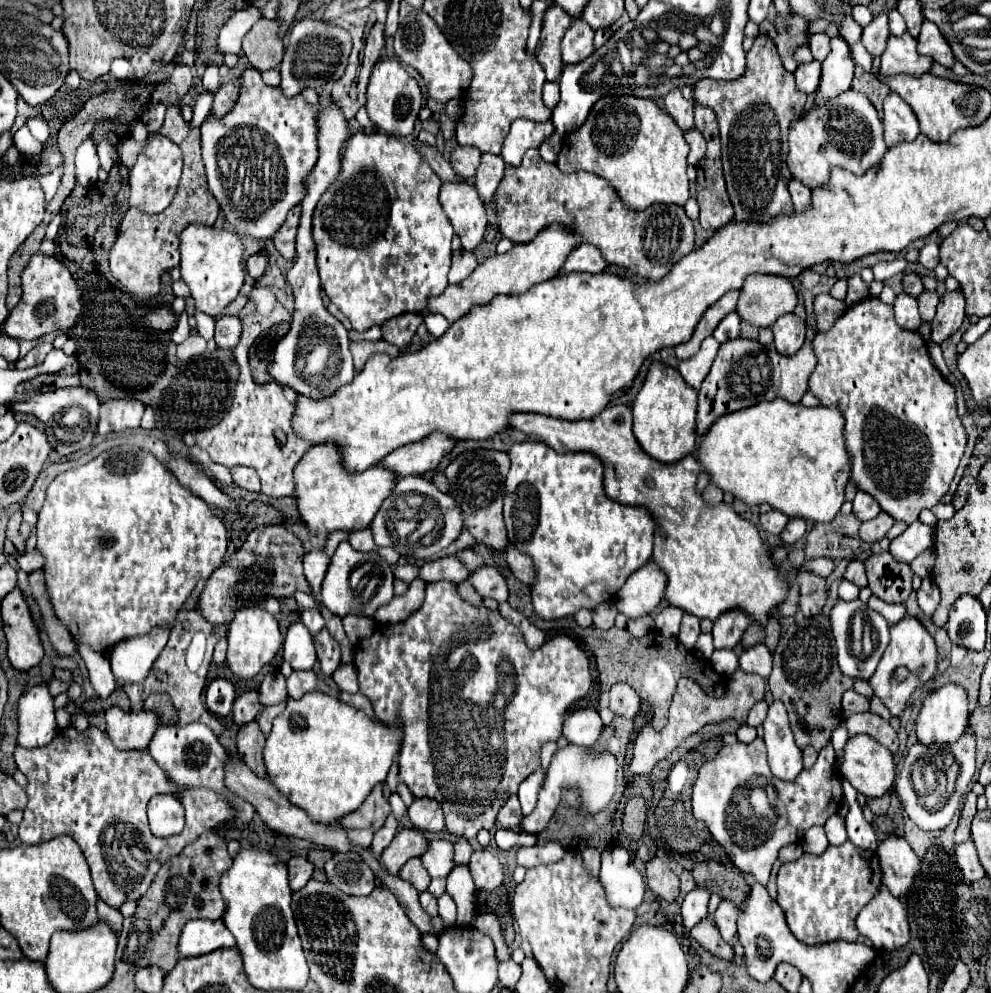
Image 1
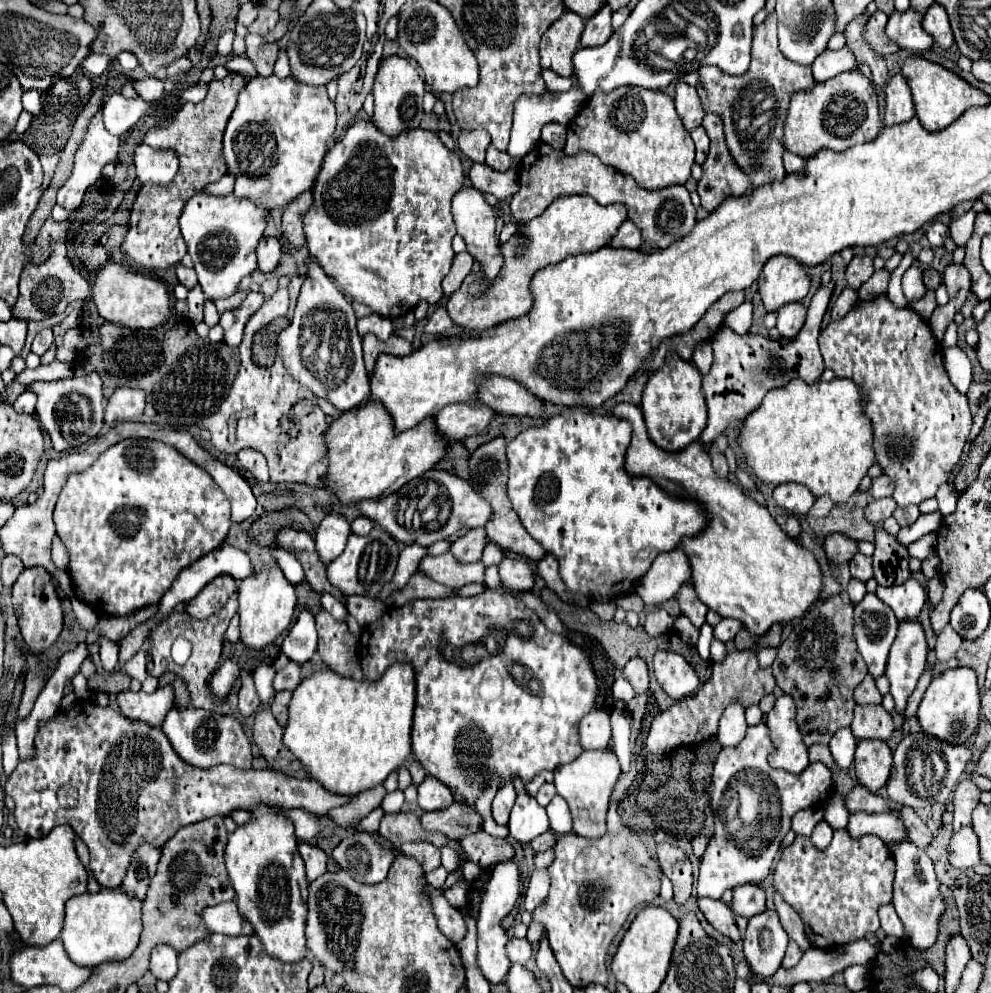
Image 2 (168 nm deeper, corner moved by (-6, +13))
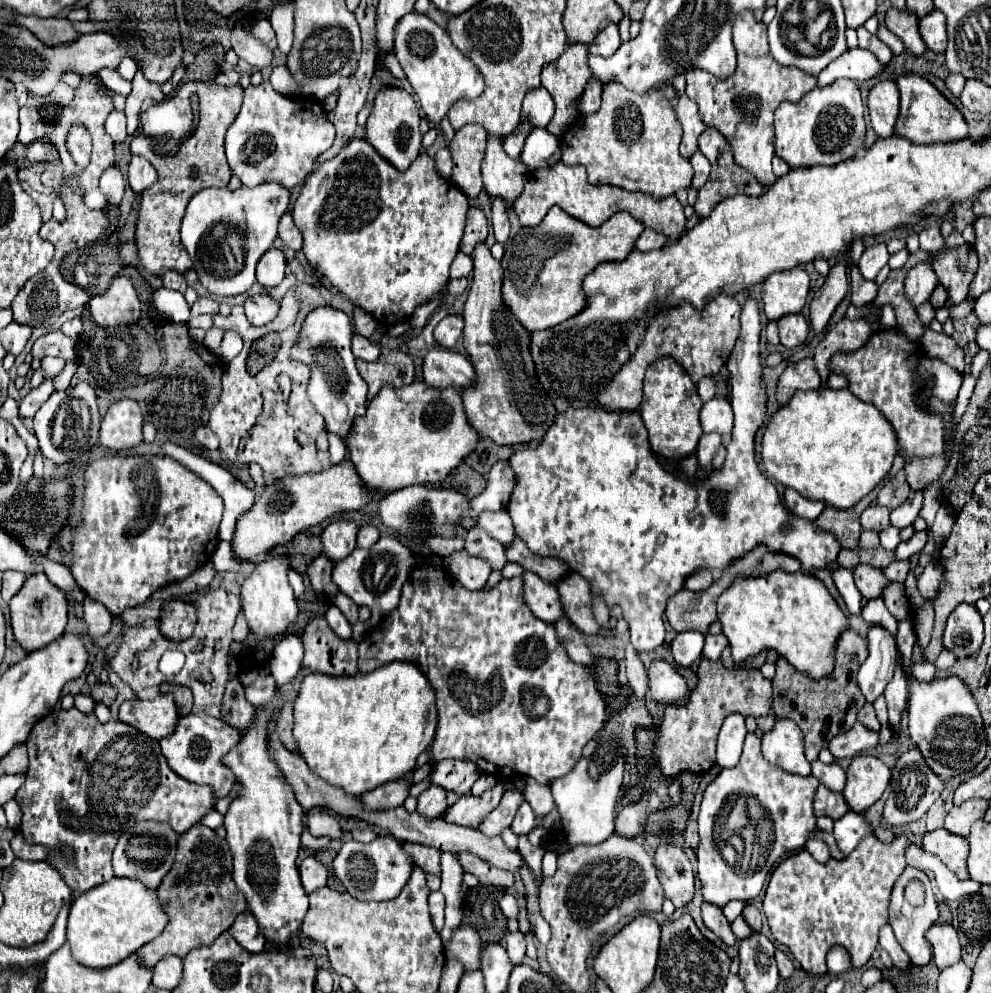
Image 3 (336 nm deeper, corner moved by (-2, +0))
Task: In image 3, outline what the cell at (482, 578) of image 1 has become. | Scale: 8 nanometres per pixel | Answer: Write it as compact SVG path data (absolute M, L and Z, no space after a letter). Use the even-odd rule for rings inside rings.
M530 571L522 575L522 581L524 581L524 601L538 619L554 623L554 619L560 619L564 615L562 605L558 603L558 593L554 591L552 583L542 581L538 575Z

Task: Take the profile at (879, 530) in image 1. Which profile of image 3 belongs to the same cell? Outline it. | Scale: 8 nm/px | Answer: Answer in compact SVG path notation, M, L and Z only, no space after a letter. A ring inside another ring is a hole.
M872 505L872 507L868 507L868 509L862 513L860 521L862 521L862 527L864 527L864 529L870 529L870 531L880 533L880 531L884 531L884 529L890 527L890 509Z

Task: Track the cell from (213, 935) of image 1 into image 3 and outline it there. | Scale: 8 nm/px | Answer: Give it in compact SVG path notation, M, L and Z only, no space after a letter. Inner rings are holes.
M244 911L236 917L236 921L226 929L226 933L230 933L246 951L250 953L260 953L264 951L264 945L266 945L266 939L262 939L256 923L254 923L254 917Z

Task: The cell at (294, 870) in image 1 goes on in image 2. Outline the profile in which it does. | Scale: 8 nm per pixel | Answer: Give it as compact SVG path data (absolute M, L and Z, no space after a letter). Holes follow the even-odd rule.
M306 842L300 844L298 850L300 850L300 856L306 864L306 876L310 882L314 882L318 876L322 876L326 872L326 860L328 858L326 858L324 850L320 850L318 846L306 844Z

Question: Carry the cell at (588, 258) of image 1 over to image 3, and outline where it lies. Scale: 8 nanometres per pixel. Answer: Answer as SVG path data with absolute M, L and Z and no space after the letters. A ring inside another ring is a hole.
M644 229L634 245L634 249L646 253L646 251L652 251L652 249L660 249L662 245L666 243L666 239L662 239L662 235L658 235L656 231L650 231L650 229Z

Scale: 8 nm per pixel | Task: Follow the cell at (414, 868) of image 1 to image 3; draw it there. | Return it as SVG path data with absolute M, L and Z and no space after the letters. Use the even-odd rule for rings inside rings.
M404 843L406 855L412 857L412 861L428 875L440 875L440 851L434 847L418 845L418 843Z

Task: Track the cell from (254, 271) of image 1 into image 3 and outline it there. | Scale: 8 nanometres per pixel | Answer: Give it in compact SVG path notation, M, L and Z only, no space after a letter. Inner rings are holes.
M268 249L256 267L256 281L266 287L272 289L276 285L280 285L280 281L284 279L284 269L286 269L286 257L280 249Z

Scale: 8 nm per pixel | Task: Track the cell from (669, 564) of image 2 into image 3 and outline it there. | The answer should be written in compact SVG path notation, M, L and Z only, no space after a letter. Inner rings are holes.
M698 569L696 573L692 573L686 583L684 583L684 589L690 589L690 591L702 591L704 587L710 587L710 583L714 581L714 575L710 569Z

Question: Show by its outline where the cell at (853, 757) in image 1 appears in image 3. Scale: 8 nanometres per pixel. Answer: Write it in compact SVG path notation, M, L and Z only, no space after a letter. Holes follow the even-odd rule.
M856 755L846 769L846 789L844 799L850 803L850 809L864 813L874 805L890 781L890 769L872 755Z

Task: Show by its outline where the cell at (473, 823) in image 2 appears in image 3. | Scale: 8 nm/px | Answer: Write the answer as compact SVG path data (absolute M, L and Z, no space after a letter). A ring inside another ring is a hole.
M498 783L494 789L486 791L482 797L466 795L466 797L458 799L452 807L448 807L442 813L442 819L446 823L454 823L460 827L480 829L480 823L486 819L486 815L500 803L502 793L504 793L504 785Z

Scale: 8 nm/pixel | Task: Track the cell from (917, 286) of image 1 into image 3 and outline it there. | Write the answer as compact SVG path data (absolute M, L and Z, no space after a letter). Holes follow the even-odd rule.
M938 285L934 291L932 291L932 295L930 295L930 305L934 307L934 309L940 309L940 307L944 307L946 305L946 299L948 299L948 293L946 293L946 289L942 287L942 285Z

